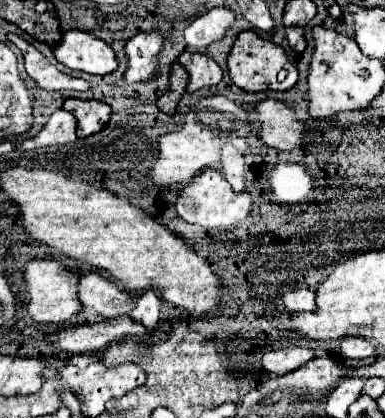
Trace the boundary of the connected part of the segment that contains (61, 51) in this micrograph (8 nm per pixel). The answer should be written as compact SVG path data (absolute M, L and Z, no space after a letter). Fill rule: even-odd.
M67 31L67 33L63 33L63 41L55 45L53 53L55 53L55 59L59 63L63 63L65 67L75 69L75 71L85 71L85 73L91 73L91 75L109 75L117 69L115 51L105 41L101 41L95 35L85 33L85 31Z

